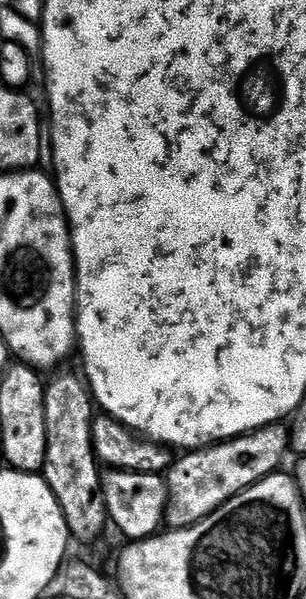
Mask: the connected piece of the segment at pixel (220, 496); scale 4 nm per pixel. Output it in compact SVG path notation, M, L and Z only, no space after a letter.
M273 424L177 457L166 471L167 525L171 529L181 530L210 516L219 506L226 504L255 482L261 482L268 474L277 473L281 469L280 461L283 460L284 453L289 453L289 450L290 442L285 427Z

